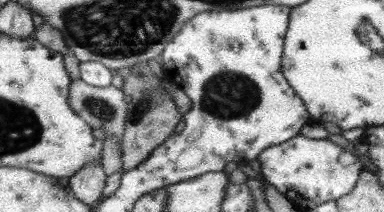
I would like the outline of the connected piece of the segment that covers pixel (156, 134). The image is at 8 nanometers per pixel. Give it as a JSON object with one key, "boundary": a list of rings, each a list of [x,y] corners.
{"boundary":[[[130,67],[123,72],[124,84],[122,90],[127,97],[127,115],[125,120],[125,131],[121,140],[121,158],[123,170],[136,168],[140,163],[153,153],[153,150],[160,146],[164,140],[168,140],[178,122],[182,120],[172,96],[167,94],[160,81],[161,75],[146,76],[139,75],[138,71]]]}

